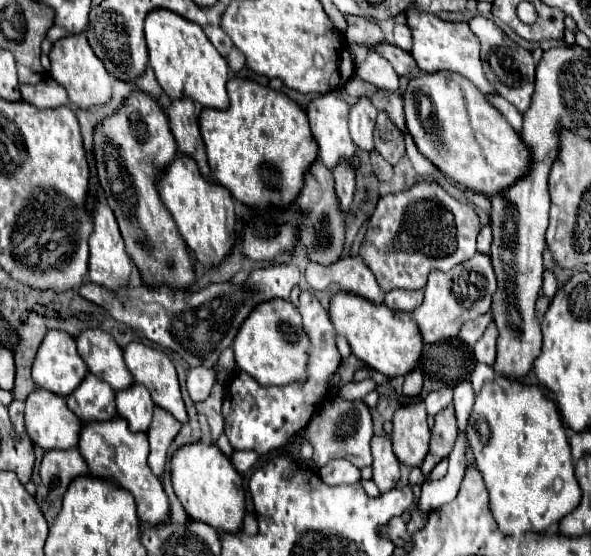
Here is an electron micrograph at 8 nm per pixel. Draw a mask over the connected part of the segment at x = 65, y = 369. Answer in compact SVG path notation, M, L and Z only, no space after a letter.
M47 331L31 369L37 387L61 397L71 395L87 375L87 365L79 357L75 339L65 331Z

